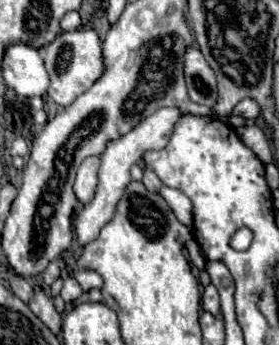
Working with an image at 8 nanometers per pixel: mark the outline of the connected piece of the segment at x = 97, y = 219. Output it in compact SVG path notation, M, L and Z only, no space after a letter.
M163 107L161 111L155 111L153 115L149 115L149 119L143 119L141 123L137 123L137 127L133 127L133 131L121 135L121 139L113 139L113 143L107 143L107 149L101 155L99 183L97 183L95 197L87 205L83 205L83 209L79 209L75 213L75 221L73 221L75 237L77 237L81 247L85 247L93 239L97 239L101 227L107 221L111 221L111 217L115 213L115 205L121 199L127 183L131 181L129 169L139 161L139 157L143 157L145 151L161 149L169 143L169 135L173 133L173 127L175 127L179 117L181 117L181 111L177 111L177 107Z

